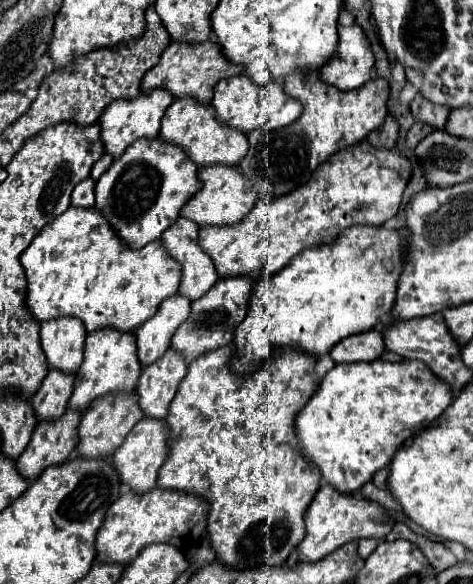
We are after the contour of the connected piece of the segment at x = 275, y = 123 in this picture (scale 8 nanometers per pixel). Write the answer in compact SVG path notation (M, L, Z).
M236 75L230 79L218 81L214 89L212 105L216 109L216 117L222 123L234 125L234 129L240 129L242 133L248 133L254 127L264 127L268 121L270 121L270 129L280 129L280 127L290 125L302 113L300 101L288 99L288 95L282 89L282 83L258 87L248 75Z

